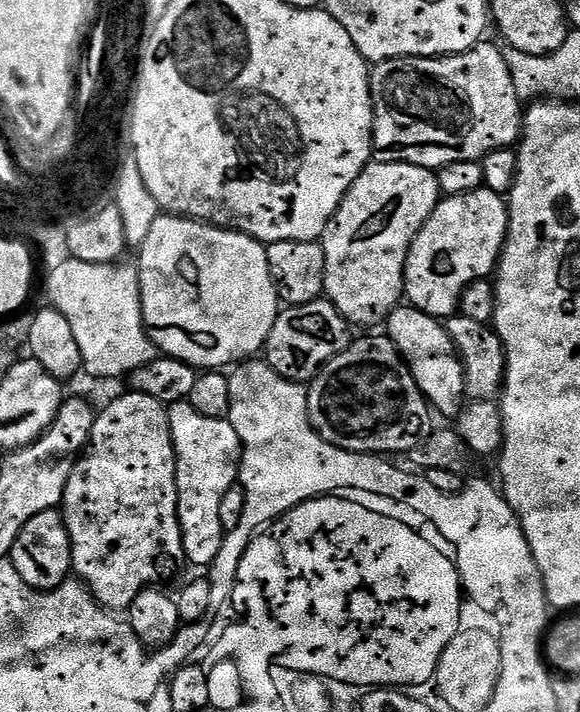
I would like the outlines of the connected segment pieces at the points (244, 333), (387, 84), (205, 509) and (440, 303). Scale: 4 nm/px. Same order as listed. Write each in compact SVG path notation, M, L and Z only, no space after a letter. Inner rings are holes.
M161 214L150 226L150 234L146 234L143 244L139 245L140 264L138 275L140 278L140 301L142 302L142 318L144 326L148 329L148 337L165 357L181 360L182 363L191 364L196 370L224 370L229 366L239 365L249 358L255 357L256 352L268 343L268 335L274 326L276 317L282 311L280 293L276 290L276 283L272 281L272 271L268 265L268 250L265 245L244 232L234 232L226 228L217 228L198 220L190 220L182 216Z
M481 43L469 52L460 53L459 56L403 56L397 60L379 61L371 69L372 108L376 111L376 117L372 123L372 146L375 159L379 163L413 164L414 166L439 170L450 166L454 162L483 161L484 157L489 156L491 152L497 152L503 148L512 148L521 139L525 114L525 109L520 108L522 98L514 86L514 78L510 74L508 63L504 61L503 51L499 47L496 49L494 45L488 43Z
M187 402L168 408L170 434L176 451L176 493L178 518L184 535L184 558L189 565L208 570L218 550L222 549L225 531L221 523L221 503L230 487L240 479L240 439L227 418L206 418Z
M482 187L476 192L441 199L440 205L430 214L408 252L404 271L404 296L407 303L428 316L447 318L457 315L468 289L487 281L497 271L507 241L508 205L501 193Z

